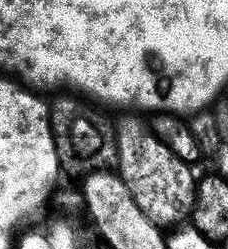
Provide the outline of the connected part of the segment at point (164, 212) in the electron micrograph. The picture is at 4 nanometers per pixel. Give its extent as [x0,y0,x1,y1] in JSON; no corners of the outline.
[116,115,197,229]

